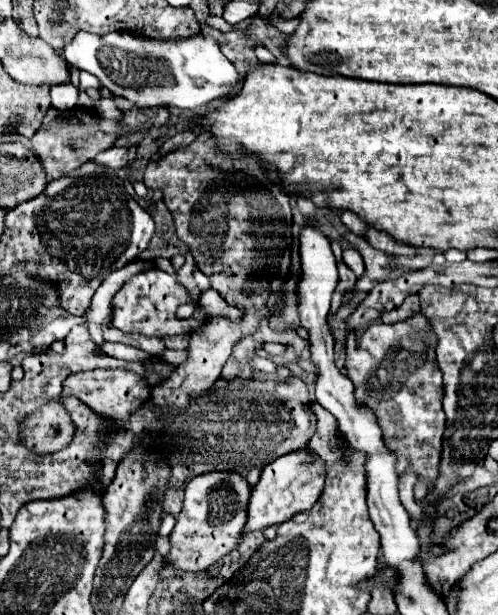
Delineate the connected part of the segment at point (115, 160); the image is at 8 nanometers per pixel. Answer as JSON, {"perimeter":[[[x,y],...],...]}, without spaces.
{"perimeter":[[[112,146],[112,148],[104,150],[104,152],[100,152],[92,162],[118,170],[118,168],[126,166],[126,154],[128,154],[126,146]]]}

